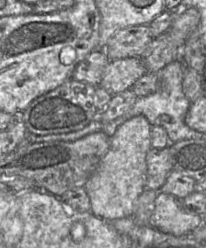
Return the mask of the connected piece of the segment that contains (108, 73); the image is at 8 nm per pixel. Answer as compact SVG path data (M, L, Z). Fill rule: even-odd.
M128 57L110 60L106 66L100 86L112 95L130 89L147 69L141 58Z

